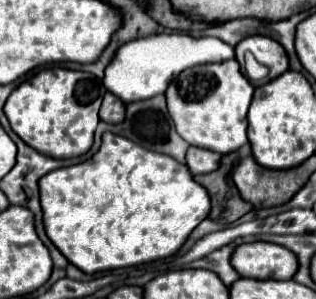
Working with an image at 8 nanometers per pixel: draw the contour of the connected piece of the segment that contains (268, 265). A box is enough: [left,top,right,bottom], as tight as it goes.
[231,243,297,279]

